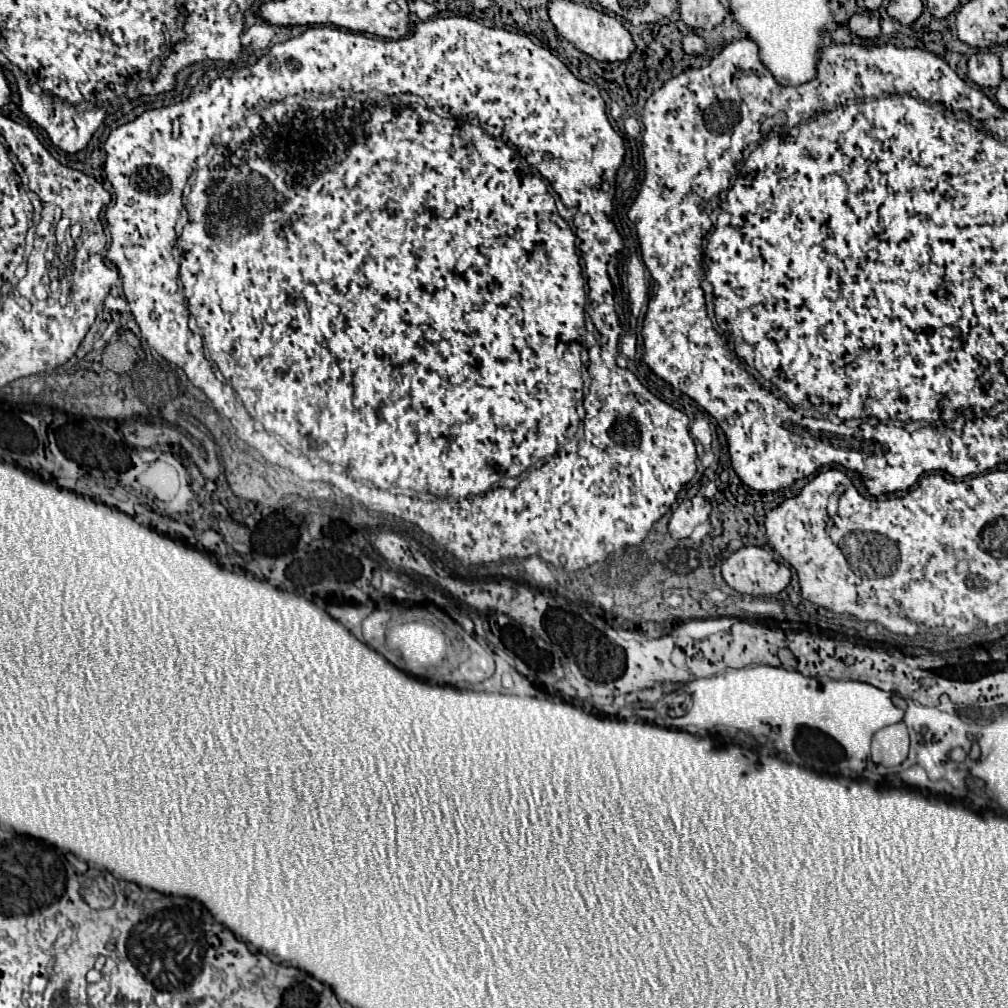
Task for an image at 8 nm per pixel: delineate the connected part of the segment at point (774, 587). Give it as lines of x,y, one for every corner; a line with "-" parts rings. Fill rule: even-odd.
742,547
722,563
724,581
738,593
776,595
790,583
790,569
762,547

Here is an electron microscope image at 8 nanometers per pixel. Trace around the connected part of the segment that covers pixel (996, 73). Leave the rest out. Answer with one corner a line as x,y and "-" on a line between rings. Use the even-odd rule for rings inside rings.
988,51
972,55
968,59
968,77
980,87
998,87
1002,81
1000,59

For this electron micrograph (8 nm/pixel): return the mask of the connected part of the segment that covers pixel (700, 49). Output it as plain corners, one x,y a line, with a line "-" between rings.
690,33
682,39
682,49
688,53
688,55
702,55
706,51
706,45
704,45
704,39
698,37
696,33

